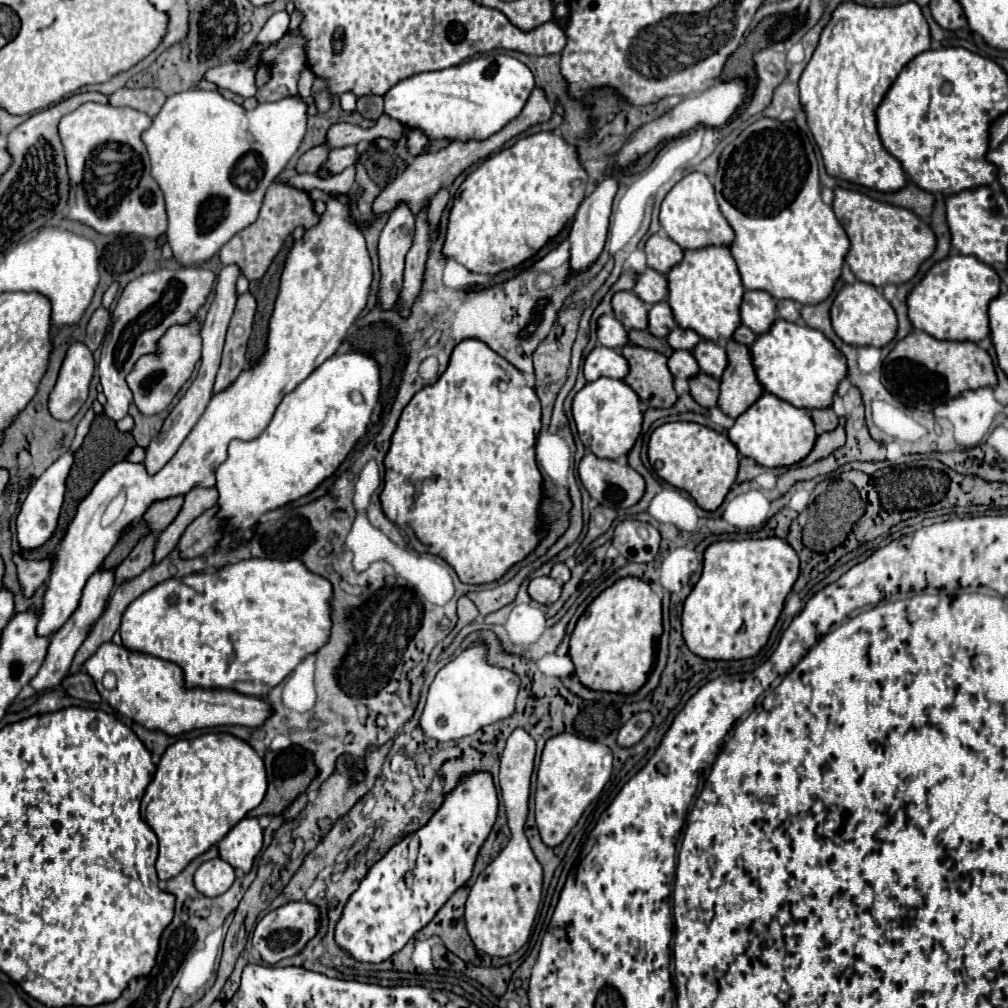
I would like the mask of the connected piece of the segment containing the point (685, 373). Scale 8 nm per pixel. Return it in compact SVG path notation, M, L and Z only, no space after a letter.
M674 350L672 356L668 358L668 368L674 376L684 378L684 380L688 380L700 372L694 356L688 350Z

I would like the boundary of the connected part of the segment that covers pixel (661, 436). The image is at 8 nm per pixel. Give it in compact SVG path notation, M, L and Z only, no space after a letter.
M668 422L658 426L648 440L648 460L654 472L674 488L686 490L704 510L716 510L728 494L738 472L738 448L726 434L694 422Z

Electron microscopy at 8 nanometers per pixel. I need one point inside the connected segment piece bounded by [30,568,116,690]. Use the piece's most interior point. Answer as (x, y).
(63, 646)

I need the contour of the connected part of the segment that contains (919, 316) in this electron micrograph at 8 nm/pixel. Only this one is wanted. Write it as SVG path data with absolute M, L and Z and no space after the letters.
M952 254L936 262L906 296L908 318L914 328L928 332L938 340L980 342L990 334L988 304L998 294L1000 278L992 266L982 264L976 256Z

